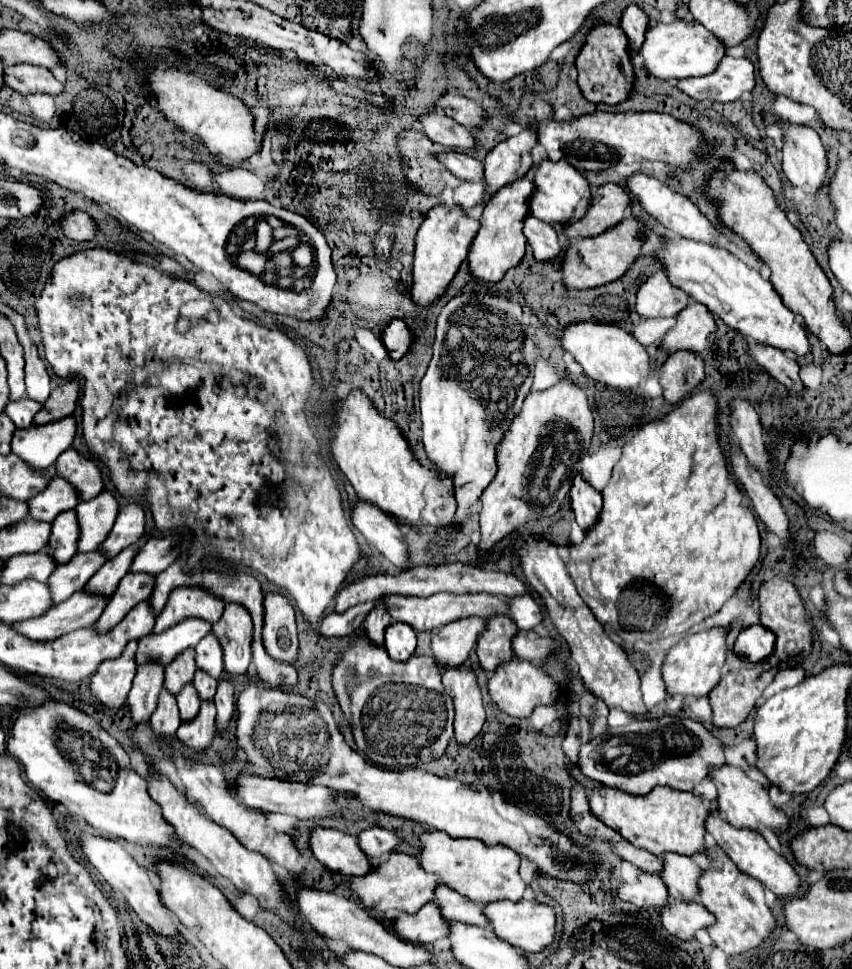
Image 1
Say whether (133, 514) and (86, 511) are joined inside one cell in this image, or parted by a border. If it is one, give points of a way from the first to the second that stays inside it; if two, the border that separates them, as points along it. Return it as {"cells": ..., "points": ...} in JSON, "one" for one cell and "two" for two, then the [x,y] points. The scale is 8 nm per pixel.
{"cells":"two","points":[[98,550],[106,535],[109,535],[120,508]]}

